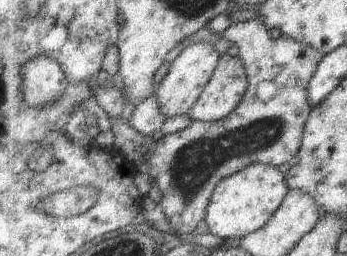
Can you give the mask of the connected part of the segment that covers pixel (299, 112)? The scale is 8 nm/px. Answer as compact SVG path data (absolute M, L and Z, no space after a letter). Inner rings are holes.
M257 19L233 25L227 31L227 39L238 47L238 56L248 73L248 90L240 107L226 119L194 121L178 133L162 133L149 157L148 174L161 192L160 204L170 227L180 237L193 234L199 223L206 220L209 203L223 179L255 163L278 167L298 156L312 114L309 83L325 57L315 47L274 34ZM263 81L276 85L275 95L268 101L257 95Z

